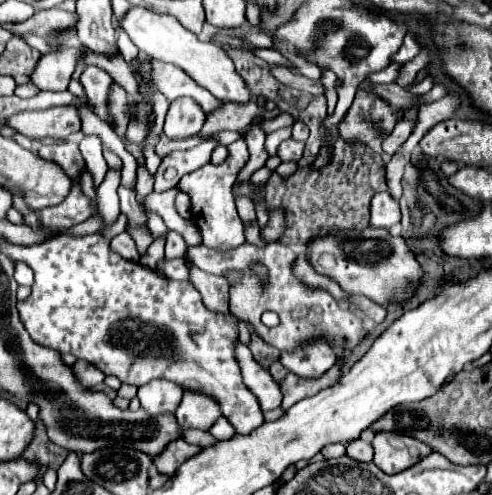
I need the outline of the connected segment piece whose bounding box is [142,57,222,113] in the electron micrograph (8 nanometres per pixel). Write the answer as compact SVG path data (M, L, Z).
M142 57L152 65L152 83L158 87L160 93L166 95L168 101L174 101L178 97L192 97L194 101L198 101L198 105L210 113L214 109L218 109L222 105L222 101L218 101L216 97L212 97L204 87L196 85L182 69L178 69L172 63L164 63L152 57Z

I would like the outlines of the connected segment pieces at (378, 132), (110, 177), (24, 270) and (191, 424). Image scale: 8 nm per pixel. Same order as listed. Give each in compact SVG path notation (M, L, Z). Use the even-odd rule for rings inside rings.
M358 89L352 107L340 123L340 135L346 141L360 139L370 143L374 137L386 137L396 125L396 111L372 89Z
M108 169L102 185L98 185L98 215L102 217L104 227L116 223L120 215L120 201L118 201L118 185L120 185L120 169Z
M16 263L16 281L18 281L18 285L26 285L26 287L32 287L32 283L34 283L34 273L32 273L32 269L26 265L26 263Z
M184 393L182 403L176 409L176 421L182 429L208 431L218 417L218 401L212 397L202 397L202 393Z

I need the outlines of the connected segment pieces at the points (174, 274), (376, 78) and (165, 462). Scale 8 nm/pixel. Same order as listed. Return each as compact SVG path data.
M162 259L162 261L158 263L158 267L164 269L164 273L166 273L168 279L190 283L190 279L188 279L188 271L190 271L190 269L186 269L186 261L182 261L182 259L168 259L168 261L164 261L164 259Z
M400 63L388 65L384 71L378 71L378 73L368 75L368 81L374 81L374 83L394 83L400 77L400 69L402 69Z
M176 439L160 455L154 457L154 465L158 467L160 473L174 475L174 469L178 469L178 465L182 465L182 461L186 461L186 457L194 457L194 453L198 453L198 449L202 449L202 447L190 445L184 439Z

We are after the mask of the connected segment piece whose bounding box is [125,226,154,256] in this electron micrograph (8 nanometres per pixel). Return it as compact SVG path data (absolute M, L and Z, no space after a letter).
M126 226L125 230L130 234L130 236L135 241L138 252L140 256L142 256L154 240L149 229L146 226L138 228Z

